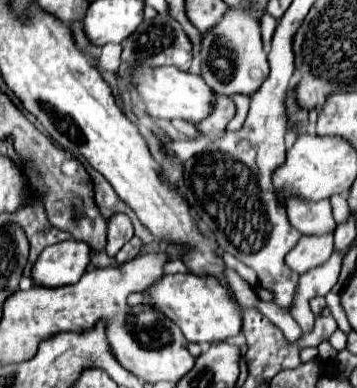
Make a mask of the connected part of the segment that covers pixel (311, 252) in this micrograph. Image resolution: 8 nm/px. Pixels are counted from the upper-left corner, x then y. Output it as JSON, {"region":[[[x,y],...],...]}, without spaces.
{"region":[[[334,233],[326,235],[302,235],[296,247],[286,255],[286,265],[296,271],[304,273],[320,263],[324,263],[334,251]]]}

